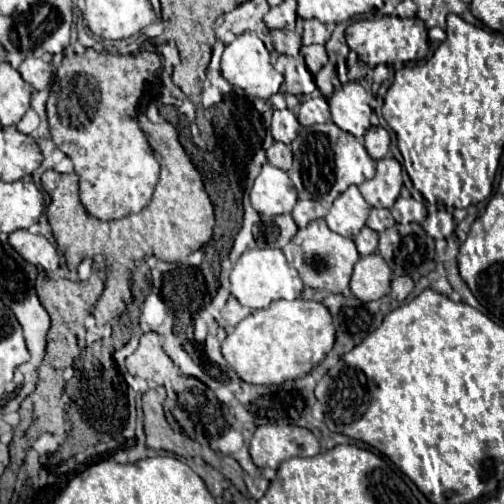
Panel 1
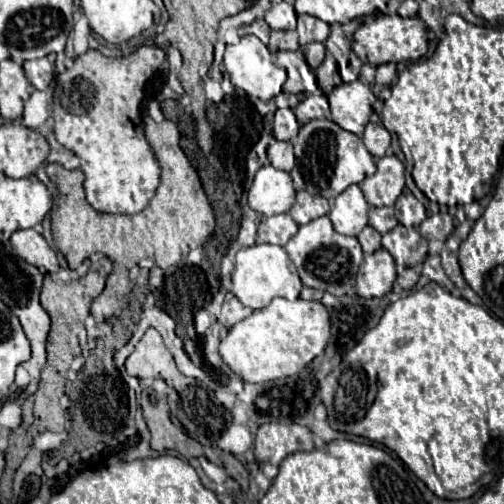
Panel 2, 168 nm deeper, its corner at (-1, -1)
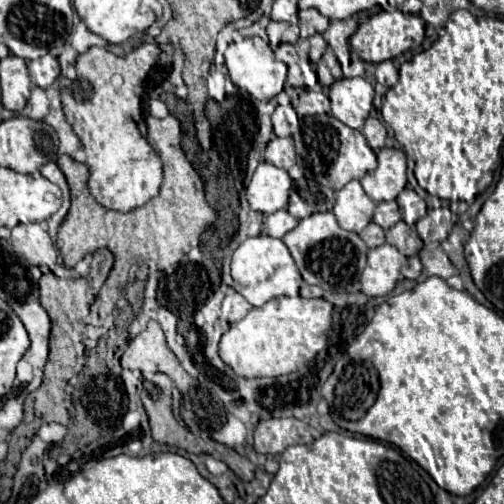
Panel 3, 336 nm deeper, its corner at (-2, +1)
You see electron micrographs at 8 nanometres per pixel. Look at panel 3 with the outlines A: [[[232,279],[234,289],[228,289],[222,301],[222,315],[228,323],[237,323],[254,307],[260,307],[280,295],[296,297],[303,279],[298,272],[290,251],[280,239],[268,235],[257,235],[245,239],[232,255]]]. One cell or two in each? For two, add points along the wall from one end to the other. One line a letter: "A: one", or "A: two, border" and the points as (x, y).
A: two, border (233, 289), (244, 297), (254, 306)

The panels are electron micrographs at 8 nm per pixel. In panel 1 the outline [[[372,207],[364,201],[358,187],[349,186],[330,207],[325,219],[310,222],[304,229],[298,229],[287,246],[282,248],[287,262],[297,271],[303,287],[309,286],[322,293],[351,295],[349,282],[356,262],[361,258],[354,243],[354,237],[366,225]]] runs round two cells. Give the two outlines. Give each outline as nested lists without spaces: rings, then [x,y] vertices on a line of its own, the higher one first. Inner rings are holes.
[[[349,186],[339,198],[336,198],[325,216],[332,231],[354,239],[366,225],[372,207],[364,201],[358,187]]]
[[[319,218],[310,222],[304,229],[298,229],[287,246],[282,248],[287,262],[297,271],[303,282],[303,287],[309,286],[322,293],[351,295],[349,282],[356,262],[361,258],[356,249],[354,240],[347,236],[340,236],[332,231],[326,223],[326,219]]]

